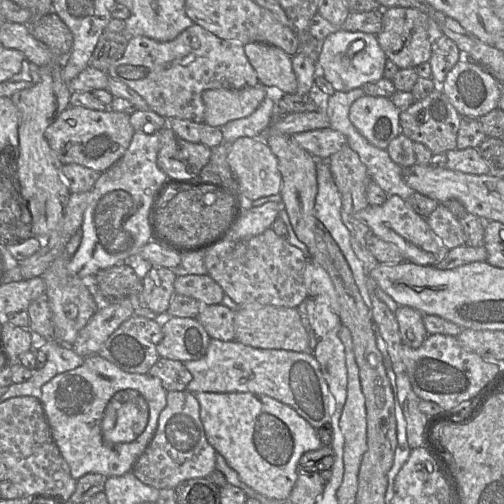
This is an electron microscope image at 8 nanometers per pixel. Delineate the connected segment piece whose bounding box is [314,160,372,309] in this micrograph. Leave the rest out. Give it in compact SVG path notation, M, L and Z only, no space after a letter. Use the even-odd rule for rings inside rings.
M326 160L316 161L317 195L314 205L315 217L324 225L346 259L369 309L372 308L367 288L367 275L363 263L355 255L350 242L350 232L341 219L341 196L334 183Z

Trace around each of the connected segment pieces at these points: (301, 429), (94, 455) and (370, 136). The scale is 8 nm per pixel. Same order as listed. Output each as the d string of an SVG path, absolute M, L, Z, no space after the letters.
M209 392L194 395L199 403L200 419L207 441L238 474L240 480L265 497L287 500L298 478L300 458L304 453L323 446L316 429L293 408L267 395Z
M98 354L84 358L83 363L70 371L53 377L42 386L40 402L51 434L75 480L89 473L105 477L130 472L145 451L157 428L158 418L166 406L167 391L160 379L150 374L128 373Z
M364 95L351 105L349 119L370 144L386 150L390 142L401 133L399 123L400 111L389 98Z

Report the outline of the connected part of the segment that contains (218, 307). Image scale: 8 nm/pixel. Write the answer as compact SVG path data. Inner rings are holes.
M220 303L202 306L196 318L211 339L232 341L235 340L234 314L235 311Z

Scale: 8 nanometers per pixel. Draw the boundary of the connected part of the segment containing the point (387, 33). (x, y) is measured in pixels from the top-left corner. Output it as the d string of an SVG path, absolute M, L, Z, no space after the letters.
M393 7L383 9L382 29L376 35L377 41L387 56L399 69L415 68L429 62L436 42L444 34L427 14L416 8Z

